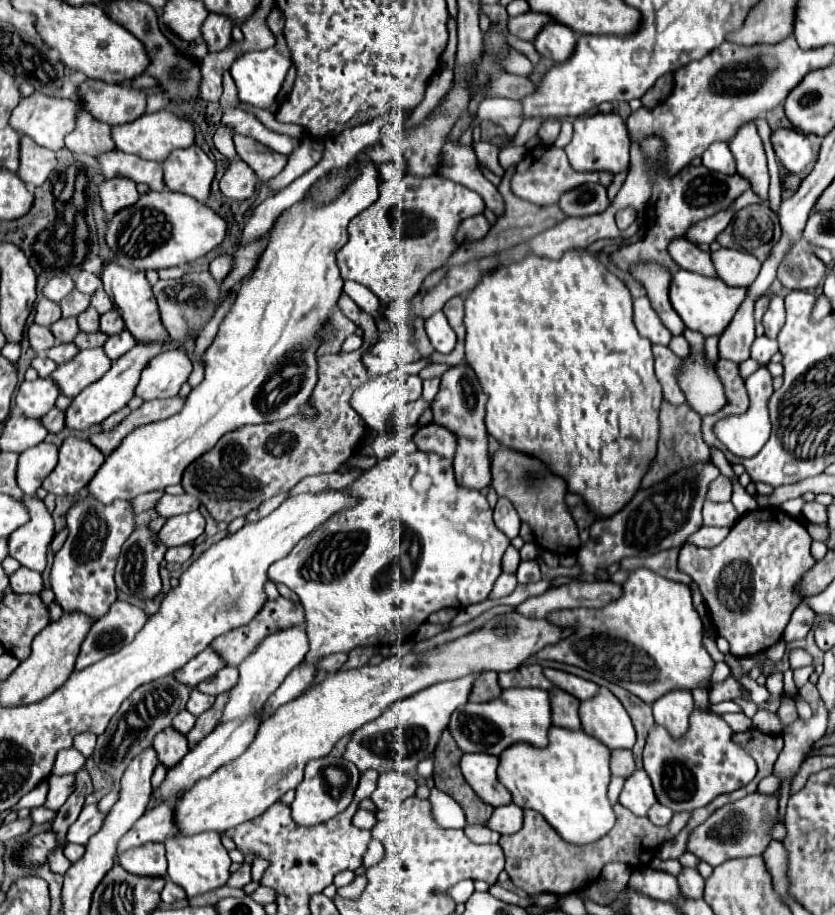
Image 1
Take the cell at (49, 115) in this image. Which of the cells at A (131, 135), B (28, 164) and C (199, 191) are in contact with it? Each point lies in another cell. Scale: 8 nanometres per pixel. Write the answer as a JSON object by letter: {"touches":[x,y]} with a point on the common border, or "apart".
{"A":"apart","B":{"touches":[38,144]},"C":"apart"}

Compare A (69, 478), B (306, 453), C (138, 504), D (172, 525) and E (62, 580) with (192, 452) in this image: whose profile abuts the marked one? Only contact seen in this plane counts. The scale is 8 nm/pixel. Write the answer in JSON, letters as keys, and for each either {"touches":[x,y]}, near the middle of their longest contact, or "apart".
{"A":{"touches":[96,472]},"B":{"touches":[264,422]},"C":{"touches":[147,492]},"D":"apart","E":{"touches":[105,503]}}

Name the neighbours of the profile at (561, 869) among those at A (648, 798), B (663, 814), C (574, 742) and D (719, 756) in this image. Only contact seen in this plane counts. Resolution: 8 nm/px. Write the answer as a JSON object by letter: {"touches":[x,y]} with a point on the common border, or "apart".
{"A":{"touches":[631,811]},"B":{"touches":[657,825]},"C":{"touches":[561,837]},"D":{"touches":[683,810]}}

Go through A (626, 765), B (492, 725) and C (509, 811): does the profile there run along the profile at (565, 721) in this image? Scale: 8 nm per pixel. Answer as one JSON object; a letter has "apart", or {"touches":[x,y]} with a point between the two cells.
{"A":"apart","B":{"touches":[551,707]},"C":"apart"}

